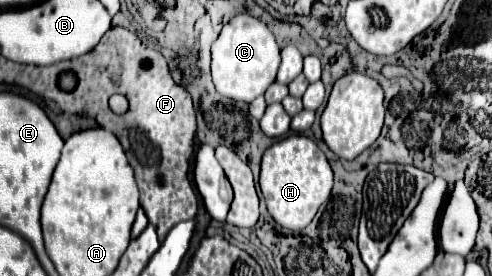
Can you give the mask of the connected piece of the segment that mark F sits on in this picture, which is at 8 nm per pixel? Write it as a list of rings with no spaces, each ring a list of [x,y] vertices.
[[[146,65],[138,69],[138,81],[134,81],[126,93],[130,93],[130,97],[126,97],[130,103],[128,111],[124,115],[106,111],[106,115],[100,115],[98,123],[110,129],[122,143],[140,187],[140,205],[162,241],[172,225],[194,219],[198,209],[198,197],[188,179],[190,155],[194,151],[196,113],[190,95],[182,87],[174,81],[158,81],[158,69],[146,73]]]

